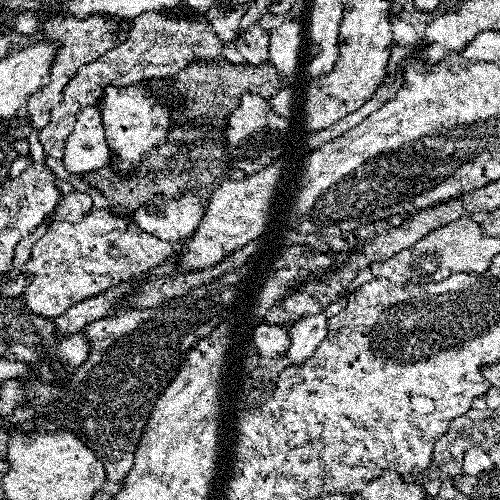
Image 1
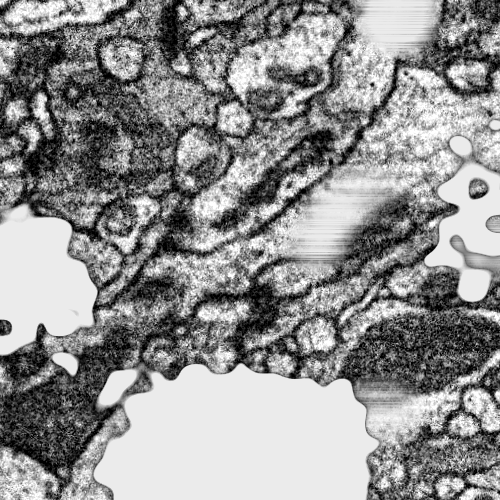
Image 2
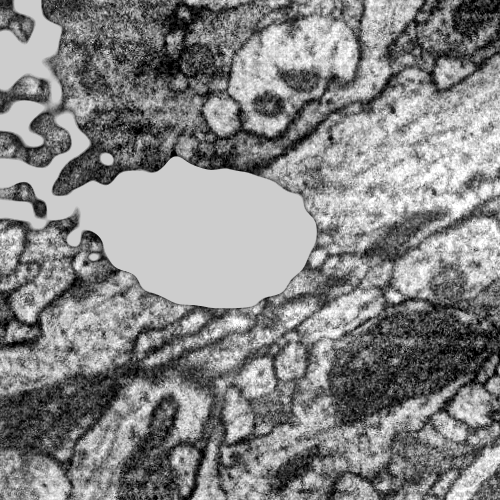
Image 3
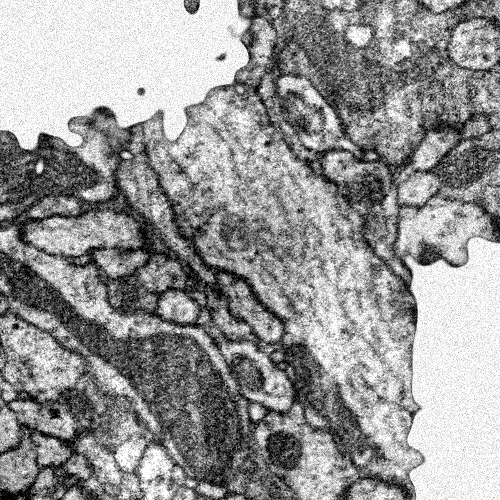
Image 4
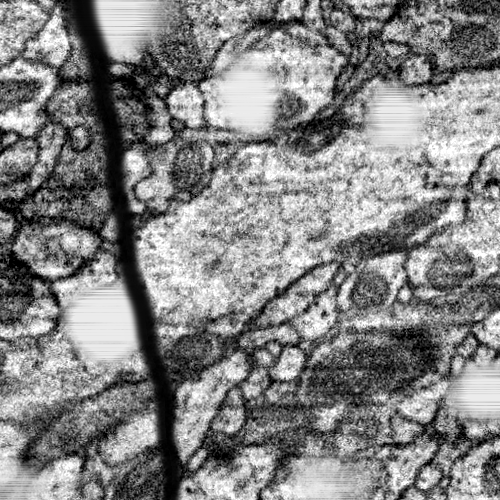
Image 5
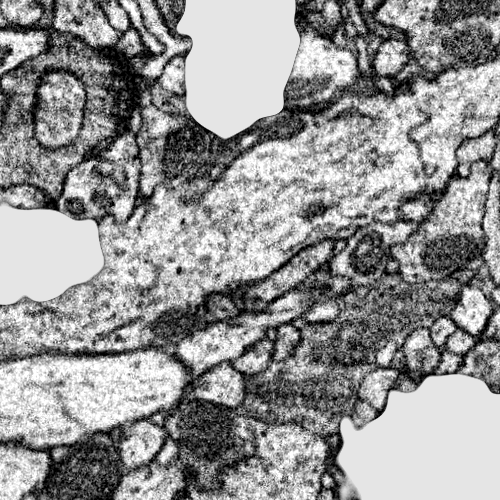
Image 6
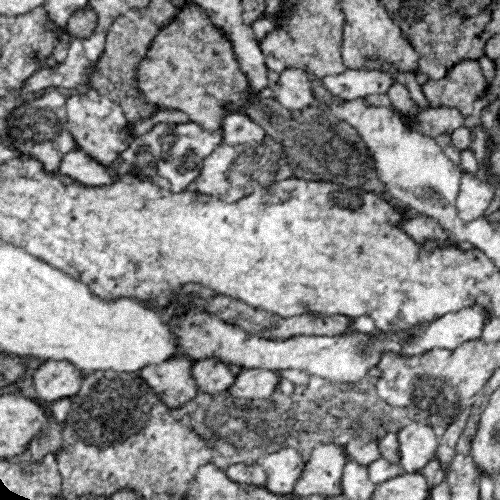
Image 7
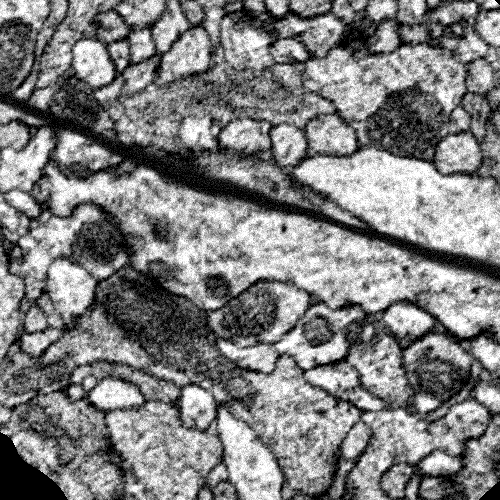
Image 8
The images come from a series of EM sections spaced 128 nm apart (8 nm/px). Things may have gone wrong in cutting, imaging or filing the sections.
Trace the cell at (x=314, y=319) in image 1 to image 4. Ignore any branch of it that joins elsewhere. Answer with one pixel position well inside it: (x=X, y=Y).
(x=259, y=381)

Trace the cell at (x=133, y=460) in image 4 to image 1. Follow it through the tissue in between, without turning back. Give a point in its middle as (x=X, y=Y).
(x=497, y=399)

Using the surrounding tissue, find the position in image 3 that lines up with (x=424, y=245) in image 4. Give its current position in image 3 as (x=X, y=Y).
(x=272, y=109)

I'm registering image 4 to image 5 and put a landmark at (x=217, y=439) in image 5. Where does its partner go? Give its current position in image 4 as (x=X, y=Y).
(x=95, y=260)

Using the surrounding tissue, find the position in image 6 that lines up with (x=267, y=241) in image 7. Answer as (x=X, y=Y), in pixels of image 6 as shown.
(x=230, y=212)

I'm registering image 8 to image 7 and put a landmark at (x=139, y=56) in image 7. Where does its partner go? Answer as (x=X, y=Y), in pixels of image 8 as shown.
(x=343, y=443)

